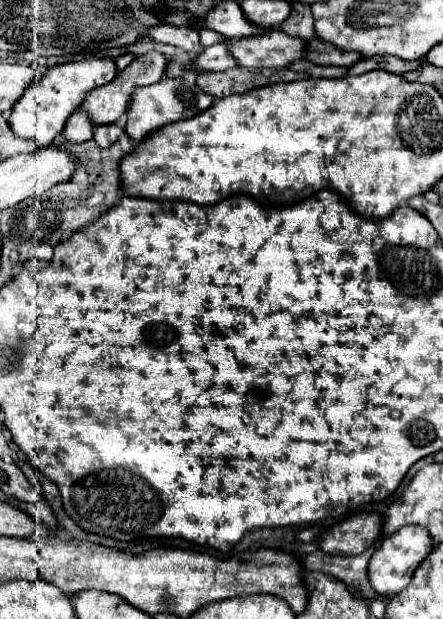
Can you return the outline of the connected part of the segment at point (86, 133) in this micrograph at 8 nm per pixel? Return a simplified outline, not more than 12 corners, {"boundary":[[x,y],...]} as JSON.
{"boundary":[[75,111],[63,131],[73,143],[91,139],[93,125],[87,113]]}

